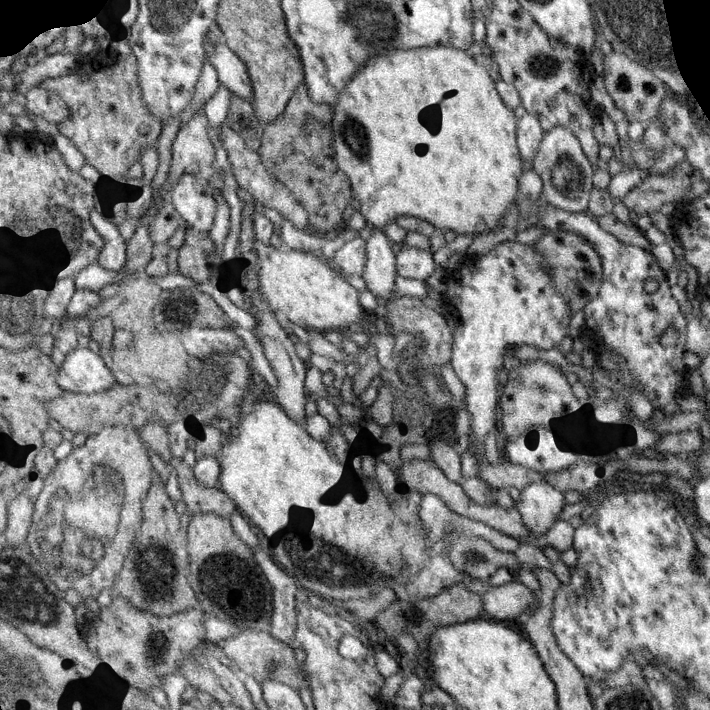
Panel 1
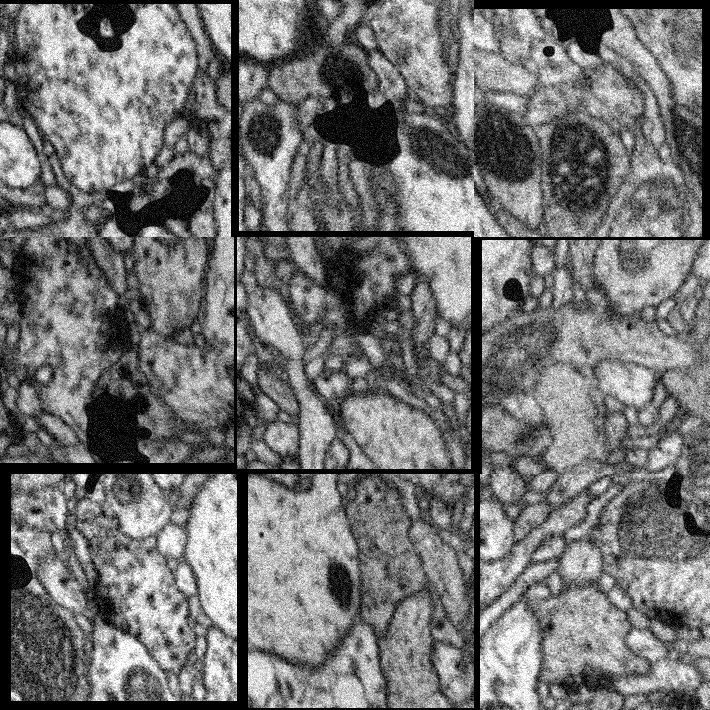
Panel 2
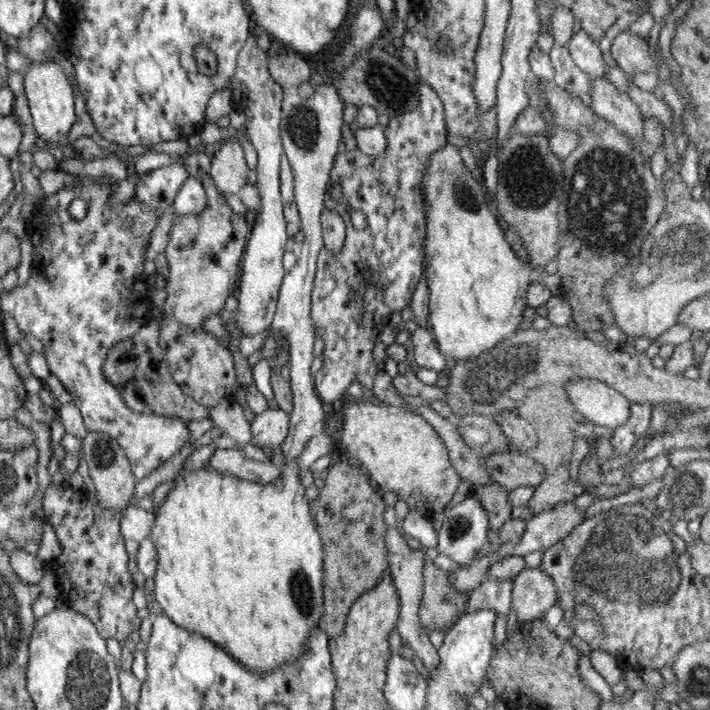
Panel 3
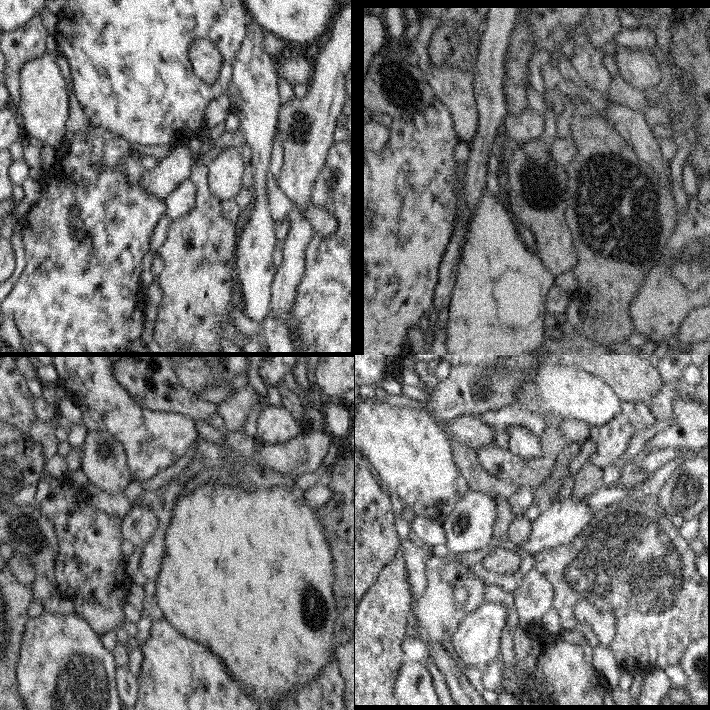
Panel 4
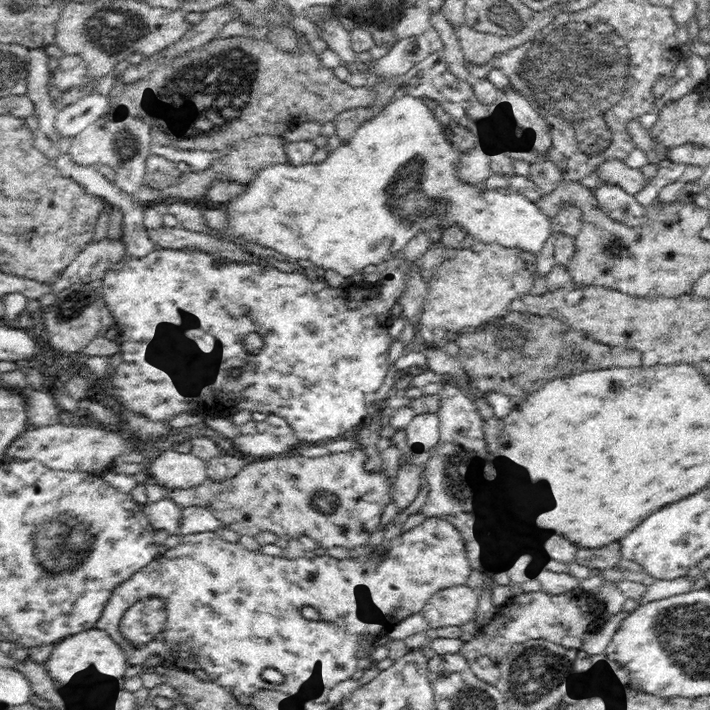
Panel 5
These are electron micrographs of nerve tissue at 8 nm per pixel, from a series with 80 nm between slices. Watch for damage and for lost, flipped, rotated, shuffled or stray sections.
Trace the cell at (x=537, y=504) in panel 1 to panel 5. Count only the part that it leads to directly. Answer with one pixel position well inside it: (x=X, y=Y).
(x=173, y=468)

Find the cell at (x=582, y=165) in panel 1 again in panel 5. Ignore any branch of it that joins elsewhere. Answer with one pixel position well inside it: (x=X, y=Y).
(x=455, y=605)

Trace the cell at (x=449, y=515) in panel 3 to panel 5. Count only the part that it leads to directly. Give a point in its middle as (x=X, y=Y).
(x=397, y=177)

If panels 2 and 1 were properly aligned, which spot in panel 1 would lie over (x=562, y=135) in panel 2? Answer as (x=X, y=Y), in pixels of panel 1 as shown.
(x=176, y=602)

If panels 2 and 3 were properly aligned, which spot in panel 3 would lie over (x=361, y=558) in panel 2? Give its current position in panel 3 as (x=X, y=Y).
(x=320, y=552)

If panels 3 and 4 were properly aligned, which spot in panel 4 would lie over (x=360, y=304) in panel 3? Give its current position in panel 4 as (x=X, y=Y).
(x=370, y=308)

